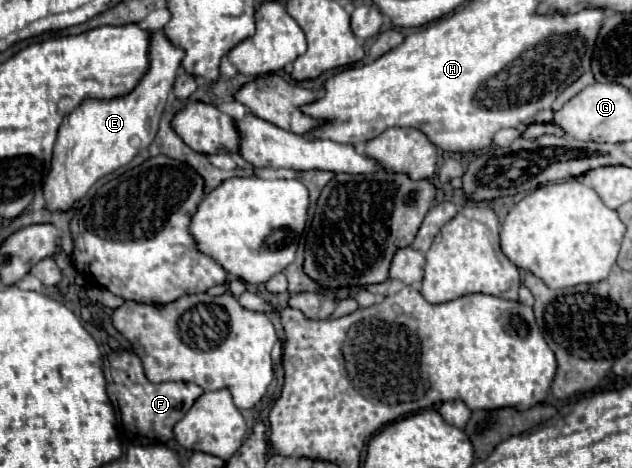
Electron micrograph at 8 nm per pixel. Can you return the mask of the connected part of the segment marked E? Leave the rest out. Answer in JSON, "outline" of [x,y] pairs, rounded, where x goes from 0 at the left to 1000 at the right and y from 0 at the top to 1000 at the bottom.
{"outline":[[[237,68],[237,145],[218,184],[184,214],[133,214],[108,252],[104,269],[95,269],[92,295],[85,308],[82,363],[70,389],[70,427],[73,449],[101,453],[114,432],[130,427],[152,385],[161,376],[199,355],[222,321],[234,316],[250,282],[250,256],[256,248],[263,209],[272,192],[278,150],[291,111],[275,94],[266,94],[266,81],[253,68]]]}

